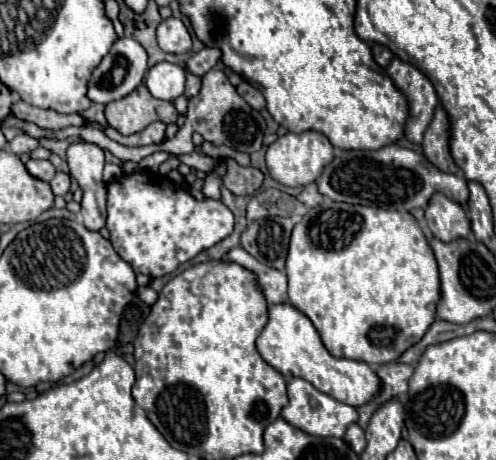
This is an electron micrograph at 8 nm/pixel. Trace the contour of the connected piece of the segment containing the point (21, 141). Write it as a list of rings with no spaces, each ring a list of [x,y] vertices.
[[[19,133],[13,141],[9,141],[7,147],[9,147],[9,151],[13,151],[15,155],[21,155],[21,153],[29,153],[29,151],[37,149],[37,147],[39,147],[39,141],[33,139],[33,137],[29,137],[29,135],[25,135],[25,133]]]

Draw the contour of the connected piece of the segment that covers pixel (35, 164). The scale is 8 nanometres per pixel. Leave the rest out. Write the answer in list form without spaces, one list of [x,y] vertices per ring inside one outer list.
[[[29,159],[25,163],[25,167],[27,167],[27,171],[33,177],[37,177],[41,181],[51,181],[53,175],[55,175],[55,167],[51,165],[51,161],[35,161],[35,159]]]

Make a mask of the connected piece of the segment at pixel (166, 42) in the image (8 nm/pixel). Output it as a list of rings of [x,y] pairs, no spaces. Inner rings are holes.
[[[169,17],[157,27],[157,43],[167,53],[187,53],[191,51],[191,35],[183,21]]]

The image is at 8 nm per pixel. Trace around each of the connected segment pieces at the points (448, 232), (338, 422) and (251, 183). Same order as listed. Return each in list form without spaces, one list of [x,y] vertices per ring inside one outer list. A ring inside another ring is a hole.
[[[435,193],[425,209],[427,225],[433,233],[433,237],[441,241],[453,241],[459,237],[467,237],[471,227],[469,219],[463,211],[463,207],[451,199],[447,199],[443,193]]]
[[[291,379],[287,383],[287,395],[289,395],[289,405],[281,409],[281,417],[291,423],[293,427],[309,433],[309,435],[317,435],[317,437],[343,437],[347,427],[351,423],[357,421],[357,409],[347,405],[347,403],[341,403],[337,399],[333,399],[331,395],[327,393],[321,393],[317,391],[309,381],[305,379]]]
[[[229,159],[227,163],[227,175],[223,177],[223,185],[235,193],[235,195],[253,195],[261,183],[263,183],[263,173],[255,167],[241,167],[237,165],[235,159]]]

